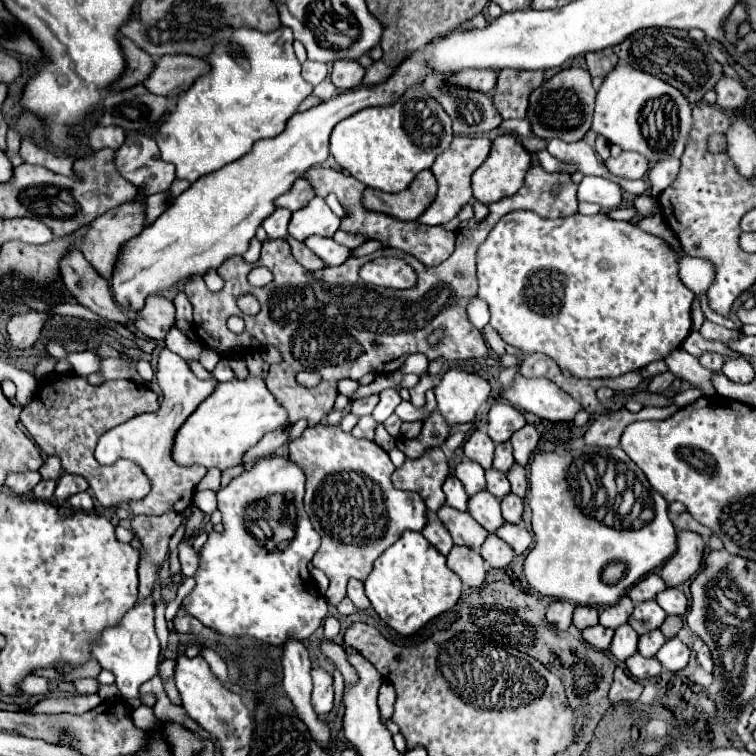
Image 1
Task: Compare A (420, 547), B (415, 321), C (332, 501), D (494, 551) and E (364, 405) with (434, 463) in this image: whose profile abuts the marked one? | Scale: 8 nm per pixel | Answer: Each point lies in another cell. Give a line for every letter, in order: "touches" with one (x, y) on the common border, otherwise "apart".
A: apart
B: apart
C: touches (408, 490)
D: apart
E: apart

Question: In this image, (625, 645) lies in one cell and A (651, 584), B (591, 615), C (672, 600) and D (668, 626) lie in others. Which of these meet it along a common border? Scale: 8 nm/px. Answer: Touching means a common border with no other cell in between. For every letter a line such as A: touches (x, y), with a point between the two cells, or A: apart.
A: apart
B: apart
C: apart
D: apart

